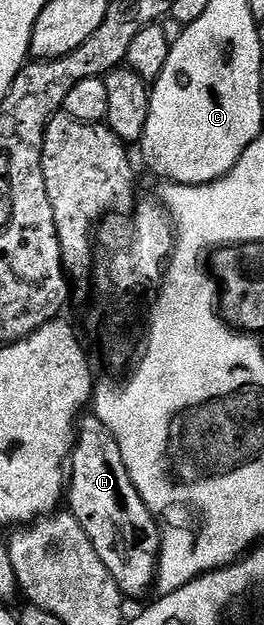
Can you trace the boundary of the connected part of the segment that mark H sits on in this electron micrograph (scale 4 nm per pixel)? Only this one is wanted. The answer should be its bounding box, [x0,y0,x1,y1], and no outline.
[67,415,161,598]

